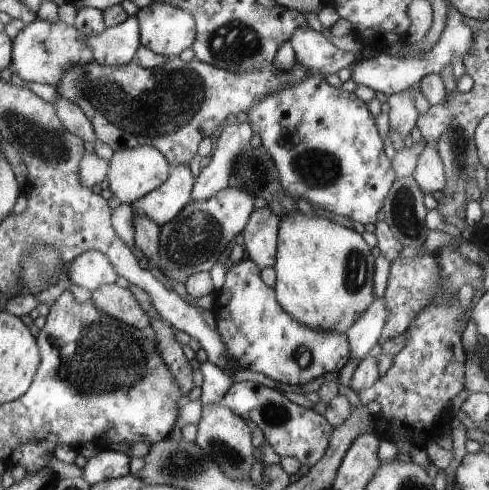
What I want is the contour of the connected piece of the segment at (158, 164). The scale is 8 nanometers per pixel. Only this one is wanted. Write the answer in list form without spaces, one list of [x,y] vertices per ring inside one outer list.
[[[144,145],[122,149],[113,153],[109,161],[108,182],[110,191],[122,204],[131,205],[135,200],[166,183],[171,176],[172,168],[171,162],[167,160],[164,153],[152,146]]]

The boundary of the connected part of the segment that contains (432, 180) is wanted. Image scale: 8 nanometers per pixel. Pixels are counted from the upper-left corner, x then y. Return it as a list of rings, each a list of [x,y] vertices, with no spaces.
[[[426,146],[418,156],[414,180],[425,192],[440,192],[446,184],[446,173],[441,156],[435,147]]]

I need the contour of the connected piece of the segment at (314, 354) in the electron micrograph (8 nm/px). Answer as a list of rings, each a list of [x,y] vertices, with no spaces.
[[[250,259],[242,260],[242,262],[239,261],[237,264],[228,264],[228,272],[225,276],[224,284],[216,293],[211,311],[213,312],[214,317],[216,317],[218,334],[220,334],[222,342],[226,344],[226,354],[228,354],[230,358],[234,358],[234,360],[240,360],[240,364],[248,366],[248,368],[244,368],[243,366],[239,368],[253,372],[260,372],[265,376],[272,378],[274,381],[284,384],[285,386],[308,384],[308,382],[312,382],[312,380],[316,380],[316,378],[320,378],[320,376],[324,376],[324,374],[328,374],[328,372],[339,373],[340,370],[342,370],[342,367],[346,364],[348,356],[350,356],[350,352],[348,352],[348,350],[350,350],[350,348],[348,348],[349,340],[346,340],[346,333],[334,332],[334,330],[315,330],[314,328],[308,328],[306,324],[300,324],[300,322],[296,320],[291,313],[288,313],[282,307],[278,301],[278,297],[276,296],[275,288],[268,287],[262,281],[262,278],[260,277],[260,269]]]

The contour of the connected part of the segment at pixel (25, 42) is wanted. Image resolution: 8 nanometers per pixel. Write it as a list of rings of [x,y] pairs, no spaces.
[[[38,19],[26,24],[14,37],[14,58],[12,70],[24,82],[36,82],[50,86],[58,86],[64,72],[94,61],[92,48],[84,42],[81,33],[74,25],[68,25],[60,20],[48,22]]]

